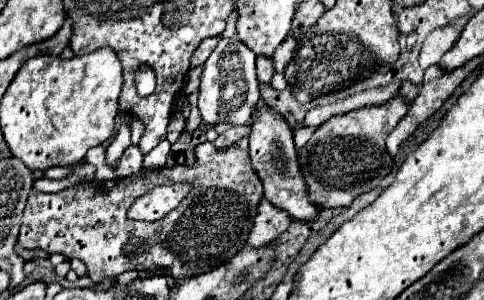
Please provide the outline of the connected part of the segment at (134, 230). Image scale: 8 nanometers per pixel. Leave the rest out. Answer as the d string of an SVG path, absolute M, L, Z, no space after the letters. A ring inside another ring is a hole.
M242 138L242 142L232 144L230 148L224 148L224 150L216 150L212 142L202 142L202 144L196 146L196 158L198 158L198 162L196 162L194 168L188 168L188 166L184 166L184 164L176 164L176 166L172 166L172 168L166 166L166 168L156 168L156 170L140 170L138 174L134 174L134 176L130 176L130 178L126 178L126 180L124 180L124 178L122 178L122 180L114 178L114 180L108 180L108 182L88 180L88 182L80 182L80 184L72 186L72 188L60 190L60 192L56 192L56 194L32 192L32 194L28 196L28 202L26 202L26 212L22 214L22 228L20 228L18 244L24 246L24 248L40 248L40 250L46 250L46 252L50 252L50 254L56 252L56 254L66 256L68 260L72 260L72 258L82 260L82 262L86 264L88 276L90 276L90 280L92 280L94 284L98 284L98 282L102 282L102 280L106 280L106 278L110 278L110 276L118 276L118 274L122 274L122 272L126 272L126 270L170 268L170 272L172 272L174 278L186 278L186 276L192 276L192 274L210 272L210 270L222 266L224 262L228 262L236 252L240 252L240 250L244 248L244 244L246 244L246 240L248 240L248 234L250 234L250 230L252 230L252 226L254 226L256 210L258 210L258 204L260 204L264 192L262 192L262 182L260 182L258 174L254 172L252 164L250 164L250 156L248 156L248 138ZM180 178L192 180L192 182L194 182L194 188L192 188L192 192L180 202L180 206L178 206L174 212L170 212L166 218L162 218L162 220L158 220L158 222L134 222L134 220L128 220L128 218L126 218L126 210L130 208L132 200L136 200L140 194L144 194L144 192L148 192L150 188L160 186L160 184L174 184L174 182L180 182Z

